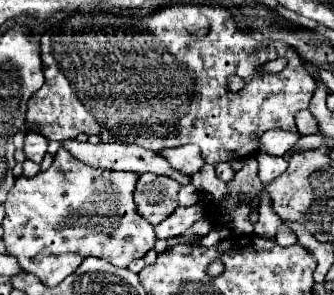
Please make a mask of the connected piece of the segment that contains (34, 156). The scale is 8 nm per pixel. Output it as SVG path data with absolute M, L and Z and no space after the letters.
M28 133L26 135L26 145L24 145L24 151L26 151L26 157L34 163L42 163L44 155L46 155L46 149L48 149L48 139L44 139L40 133Z

